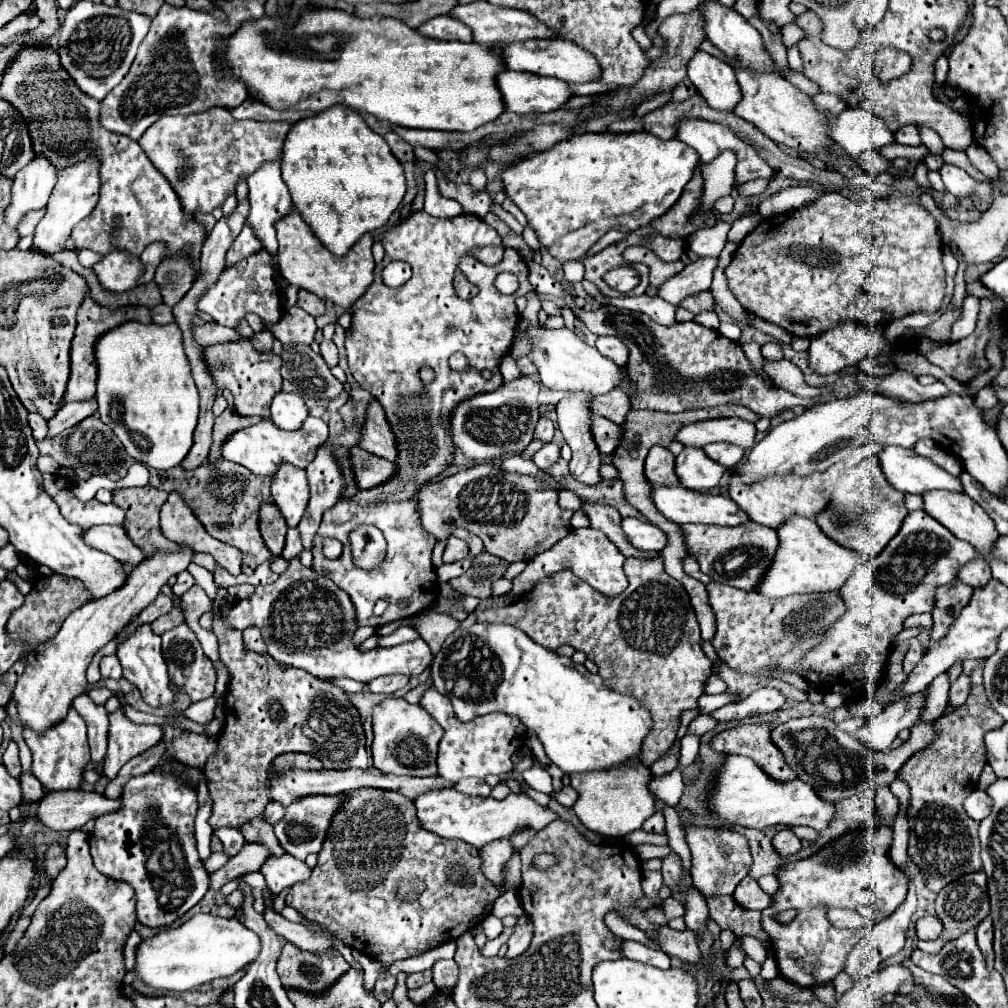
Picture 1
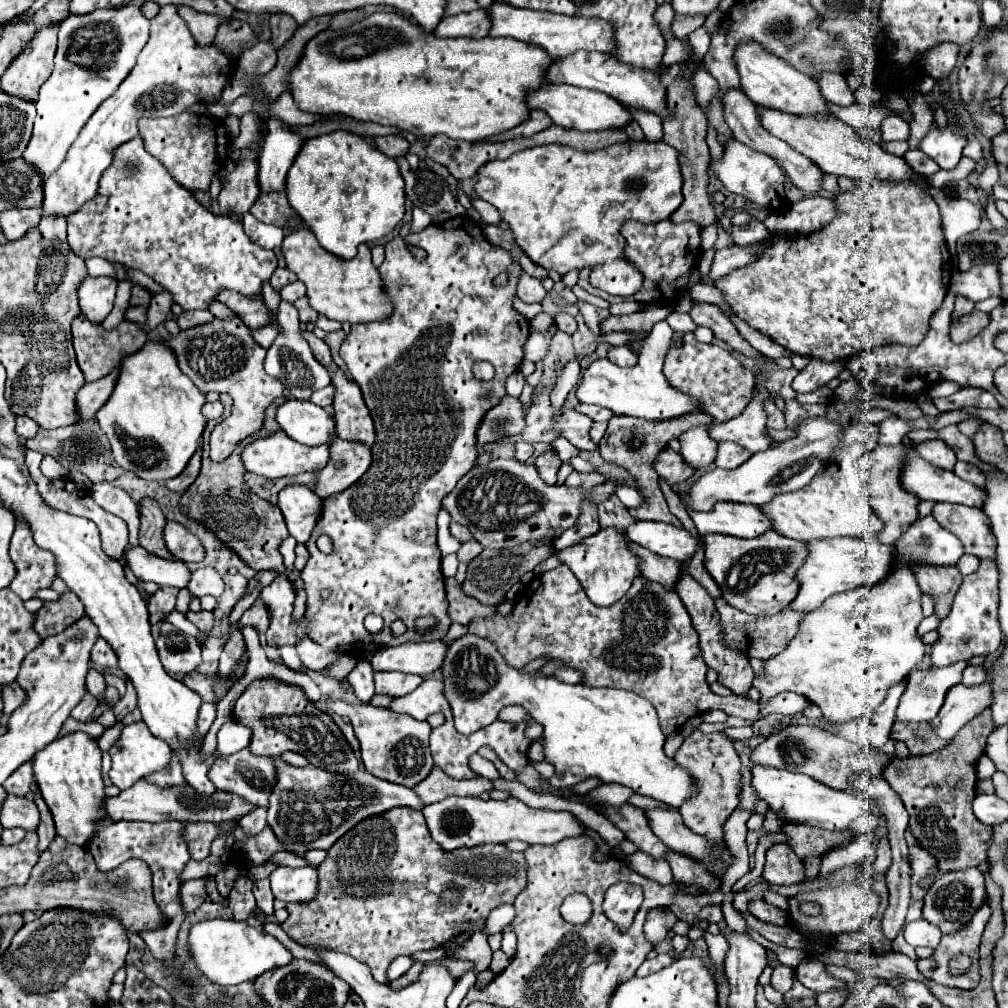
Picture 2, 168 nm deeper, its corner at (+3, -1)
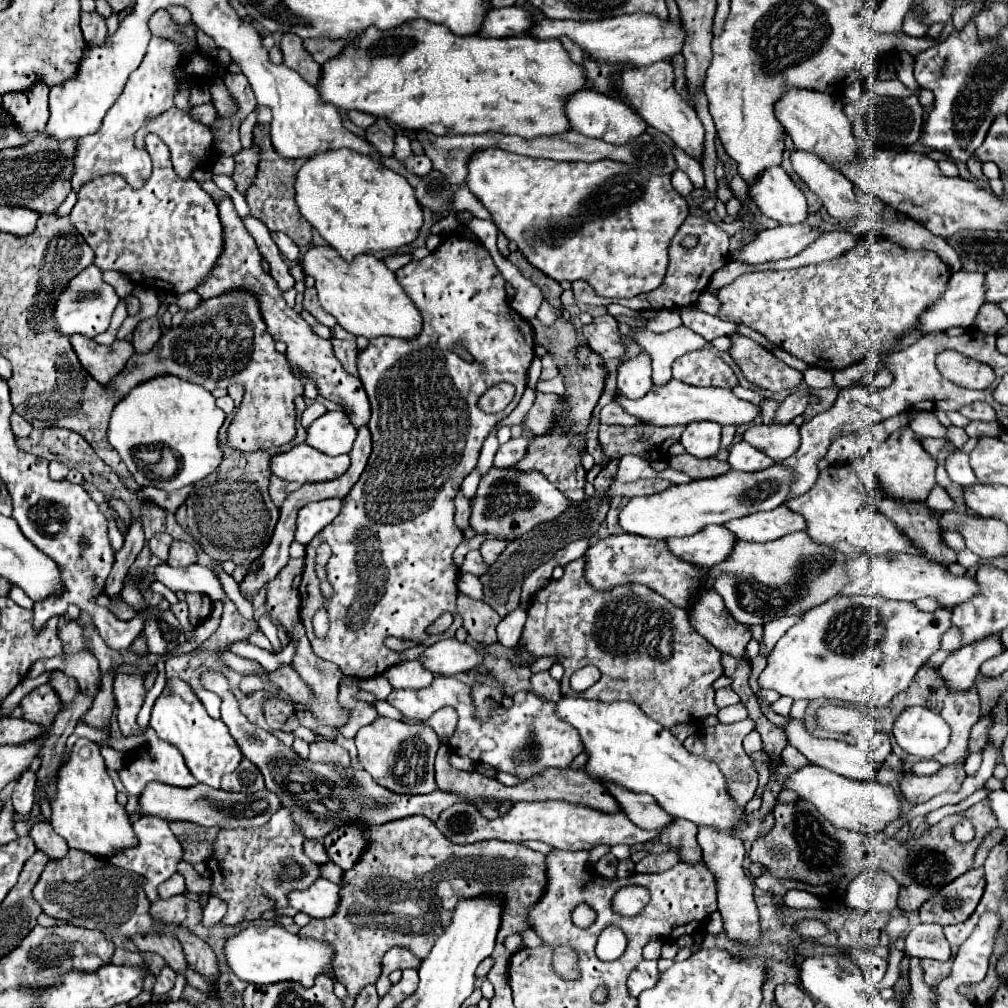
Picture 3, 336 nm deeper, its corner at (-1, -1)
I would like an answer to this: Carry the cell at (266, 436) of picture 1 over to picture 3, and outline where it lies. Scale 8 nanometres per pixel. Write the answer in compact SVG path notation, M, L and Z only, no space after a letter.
M306 443L292 447L286 453L276 453L270 459L272 475L284 481L298 481L298 483L314 483L314 481L330 481L336 475L342 475L350 467L348 455L330 457Z

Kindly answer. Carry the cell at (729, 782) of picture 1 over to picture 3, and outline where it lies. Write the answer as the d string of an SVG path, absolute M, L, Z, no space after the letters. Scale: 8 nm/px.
M806 765L796 769L782 783L784 789L794 791L800 799L812 803L834 827L844 827L852 831L862 831L866 835L876 835L890 821L900 817L900 799L890 785L878 783L878 779L870 779L870 783L856 783L842 775L836 775L818 765Z

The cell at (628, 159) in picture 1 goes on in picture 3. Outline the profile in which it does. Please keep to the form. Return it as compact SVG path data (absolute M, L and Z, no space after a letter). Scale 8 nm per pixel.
M490 149L478 151L470 159L466 183L492 213L496 227L518 243L518 249L534 267L556 281L584 279L600 297L636 297L656 289L666 273L666 249L690 213L686 199L672 187L670 175L652 175L612 159L594 163L554 161Z

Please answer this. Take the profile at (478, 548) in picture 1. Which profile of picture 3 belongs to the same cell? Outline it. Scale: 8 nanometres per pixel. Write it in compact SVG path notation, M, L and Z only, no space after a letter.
M462 493L456 495L456 515L454 523L460 527L460 531L468 529L468 517L470 517L470 501L462 497Z

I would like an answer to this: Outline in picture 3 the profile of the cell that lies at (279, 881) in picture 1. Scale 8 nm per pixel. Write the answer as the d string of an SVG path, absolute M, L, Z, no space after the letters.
M318 877L308 889L290 891L288 899L296 911L302 911L310 917L330 917L338 907L338 885Z

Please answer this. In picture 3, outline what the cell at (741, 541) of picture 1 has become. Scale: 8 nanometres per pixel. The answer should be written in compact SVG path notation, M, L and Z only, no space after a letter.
M796 531L770 543L736 541L732 553L722 563L710 567L708 575L714 581L714 589L724 599L726 609L732 611L734 619L744 625L766 625L778 619L780 615L794 615L798 611L808 611L810 607L816 607L834 597L834 591L842 587L842 579L846 579L844 555L840 551L834 551L832 547L814 543L806 535L806 531Z

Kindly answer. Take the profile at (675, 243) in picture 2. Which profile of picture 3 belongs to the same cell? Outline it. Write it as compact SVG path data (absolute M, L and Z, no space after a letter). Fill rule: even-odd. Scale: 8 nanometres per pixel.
M690 215L686 217L686 221L680 225L678 233L674 235L670 247L668 247L668 269L666 269L666 275L664 275L664 283L650 291L650 293L644 293L644 295L638 295L634 301L632 299L620 299L620 301L614 301L614 299L604 299L604 297L598 297L594 293L594 289L586 283L586 281L574 281L572 283L572 291L574 291L574 297L576 301L582 301L582 303L590 303L590 305L610 305L610 303L620 303L620 305L626 305L630 309L636 309L636 311L646 311L646 309L652 309L652 311L660 311L660 309L680 309L680 307L688 307L688 305L694 305L696 299L702 295L702 291L706 289L712 273L720 267L724 267L728 263L728 235L718 227L714 225L712 221L708 221L706 217L698 217L698 215ZM686 235L696 235L698 237L698 245L692 247L692 249L686 249L682 247L682 239Z

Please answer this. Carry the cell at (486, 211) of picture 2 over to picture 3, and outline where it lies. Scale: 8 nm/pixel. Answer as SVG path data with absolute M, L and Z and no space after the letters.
M458 191L454 197L452 197L452 211L458 213L458 211L470 211L474 217L478 219L492 219L490 211L482 205L482 201L472 195L470 191Z

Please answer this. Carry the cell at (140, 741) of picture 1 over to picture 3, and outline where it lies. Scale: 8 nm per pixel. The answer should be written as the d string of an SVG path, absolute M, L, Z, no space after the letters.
M146 727L144 733L142 733L142 739L144 739L144 745L140 745L136 749L136 753L128 753L126 757L126 763L122 769L118 769L118 777L122 781L122 785L126 787L128 795L140 795L142 787L148 783L148 781L158 781L158 783L168 783L168 785L174 785L174 787L192 787L196 785L198 781L192 779L180 751L176 747L170 747L166 741L158 739L158 735L154 735L152 727Z

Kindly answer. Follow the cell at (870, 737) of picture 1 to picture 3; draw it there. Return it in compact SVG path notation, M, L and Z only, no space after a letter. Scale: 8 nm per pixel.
M994 635L994 639L982 639L982 643L972 643L970 647L960 647L938 667L938 677L950 691L966 691L974 685L974 677L978 675L978 667L998 655L998 651L1004 651L1000 637Z

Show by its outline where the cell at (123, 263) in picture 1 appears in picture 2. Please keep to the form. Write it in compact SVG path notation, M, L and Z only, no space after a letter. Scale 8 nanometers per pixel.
M88 275L78 287L80 313L92 323L102 323L106 315L112 311L116 285L118 285L116 279Z

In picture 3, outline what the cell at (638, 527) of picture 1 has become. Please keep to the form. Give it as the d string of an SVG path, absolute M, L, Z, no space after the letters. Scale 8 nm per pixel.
M708 525L694 535L670 537L664 541L682 561L696 567L712 567L714 563L720 563L720 559L726 559L736 543L736 537L730 535L730 531L724 531L722 525Z

